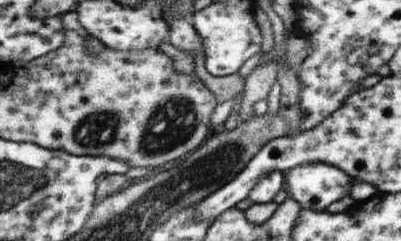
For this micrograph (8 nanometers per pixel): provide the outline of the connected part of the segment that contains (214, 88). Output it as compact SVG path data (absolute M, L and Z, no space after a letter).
M194 50L183 51L192 52L196 55L195 74L200 81L203 81L205 87L215 94L217 104L222 104L243 92L245 78L239 74L239 71L228 74L227 76L213 76L213 74L209 74L209 71L206 68L205 55L198 54L198 52L194 52Z

